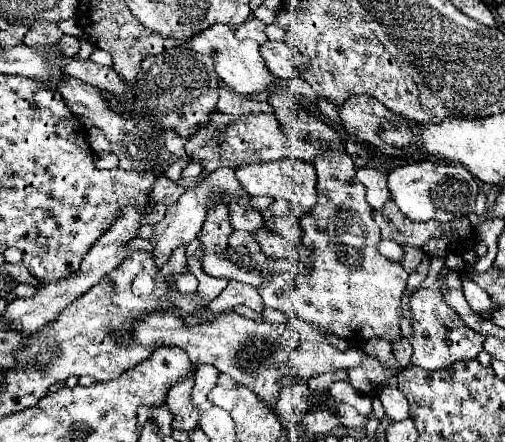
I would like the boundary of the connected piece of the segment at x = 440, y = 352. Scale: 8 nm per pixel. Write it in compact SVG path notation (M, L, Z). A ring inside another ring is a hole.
M435 283L427 289L417 291L411 297L411 345L413 345L413 357L411 363L423 369L445 369L453 365L455 361L471 361L483 351L483 335L467 327L461 317L449 309L443 301L441 289L443 283Z

